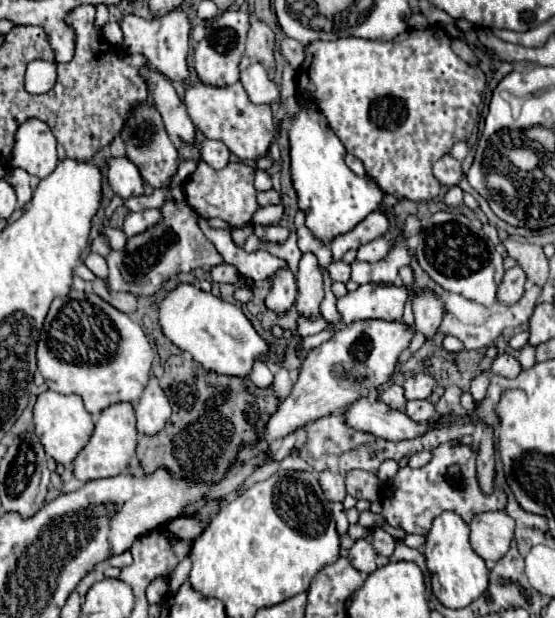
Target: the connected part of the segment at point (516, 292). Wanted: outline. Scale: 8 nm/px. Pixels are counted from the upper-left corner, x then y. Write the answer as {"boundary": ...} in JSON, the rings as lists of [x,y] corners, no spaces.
{"boundary":[[[514,266],[510,270],[506,270],[500,286],[498,286],[498,302],[502,304],[516,304],[522,294],[524,294],[524,284],[526,284],[526,276],[524,276],[524,270],[520,266]]]}

